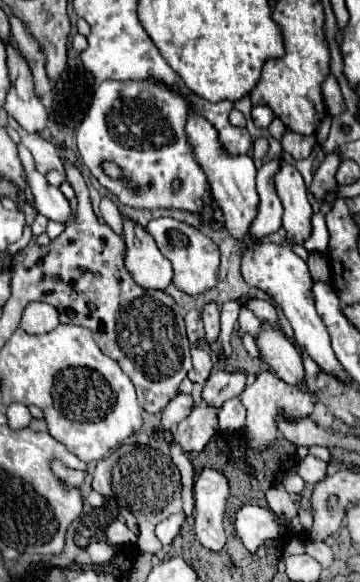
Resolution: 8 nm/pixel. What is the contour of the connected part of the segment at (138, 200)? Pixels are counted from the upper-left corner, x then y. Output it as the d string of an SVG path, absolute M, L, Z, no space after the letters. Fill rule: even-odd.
M103 81L95 85L95 93L87 111L87 117L83 117L79 129L77 129L77 145L83 163L89 167L91 175L107 187L111 193L119 197L121 203L139 207L139 209L185 209L191 213L199 213L205 203L211 203L211 189L207 183L207 177L203 169L195 163L187 137L185 137L185 123L187 123L187 113L191 103L197 105L197 109L213 123L213 127L219 131L219 141L229 149L229 151L247 151L251 147L251 135L247 129L233 127L229 123L229 111L233 109L231 101L219 101L219 103L209 103L193 93L189 97L181 97L175 91L171 91L167 85L157 85L151 81ZM113 161L121 167L123 179L111 179L105 175L101 169L101 163ZM173 181L181 181L183 185L179 189L173 189Z

